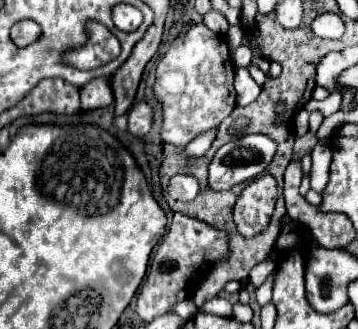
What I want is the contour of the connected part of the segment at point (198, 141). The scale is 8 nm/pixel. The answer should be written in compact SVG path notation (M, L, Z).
M207 131L207 133L201 133L201 135L197 135L181 153L185 155L185 157L201 157L201 155L205 155L205 151L211 147L211 143L213 143L213 139L215 139L215 133L217 131Z

